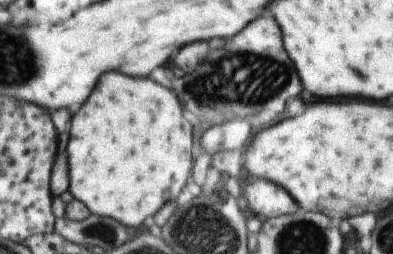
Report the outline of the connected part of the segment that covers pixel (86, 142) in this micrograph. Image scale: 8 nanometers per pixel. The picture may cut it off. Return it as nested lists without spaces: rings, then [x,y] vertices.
[[[112,72],[100,80],[88,104],[72,118],[72,136],[66,147],[70,166],[69,192],[74,199],[84,202],[92,215],[114,218],[139,233],[150,216],[156,216],[168,202],[178,200],[188,186],[194,166],[194,130],[184,118],[182,99],[176,94],[178,92],[150,78],[130,78]]]

